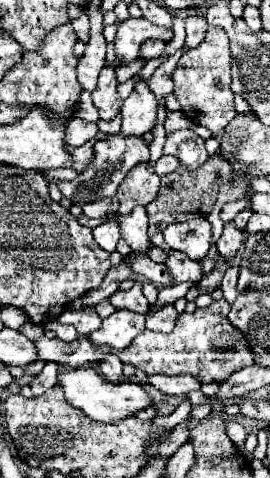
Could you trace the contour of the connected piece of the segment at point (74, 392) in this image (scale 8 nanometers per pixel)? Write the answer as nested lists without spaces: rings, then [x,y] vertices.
[[[76,368],[76,370],[68,370],[68,372],[60,372],[58,382],[62,384],[68,402],[96,422],[120,422],[128,416],[134,416],[138,410],[146,410],[154,404],[154,400],[148,394],[144,384],[136,384],[130,380],[112,384],[112,382],[104,380],[94,368]]]

